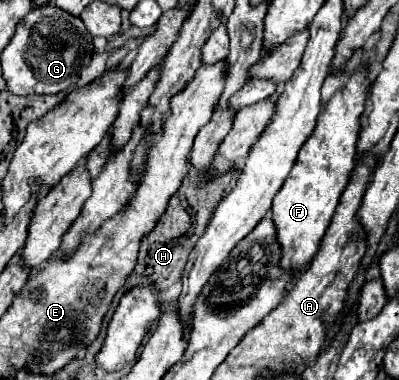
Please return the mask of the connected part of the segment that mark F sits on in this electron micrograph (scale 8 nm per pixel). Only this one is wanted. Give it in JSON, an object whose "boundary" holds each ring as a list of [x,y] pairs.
{"boundary":[[[364,70],[354,72],[348,84],[328,100],[324,114],[318,116],[318,124],[310,134],[310,140],[298,152],[296,166],[292,168],[282,190],[272,204],[272,220],[276,226],[276,240],[280,244],[280,270],[290,272],[292,278],[304,270],[320,250],[322,238],[330,226],[340,194],[354,168],[356,142],[360,132],[360,114],[368,98],[368,74]]]}

